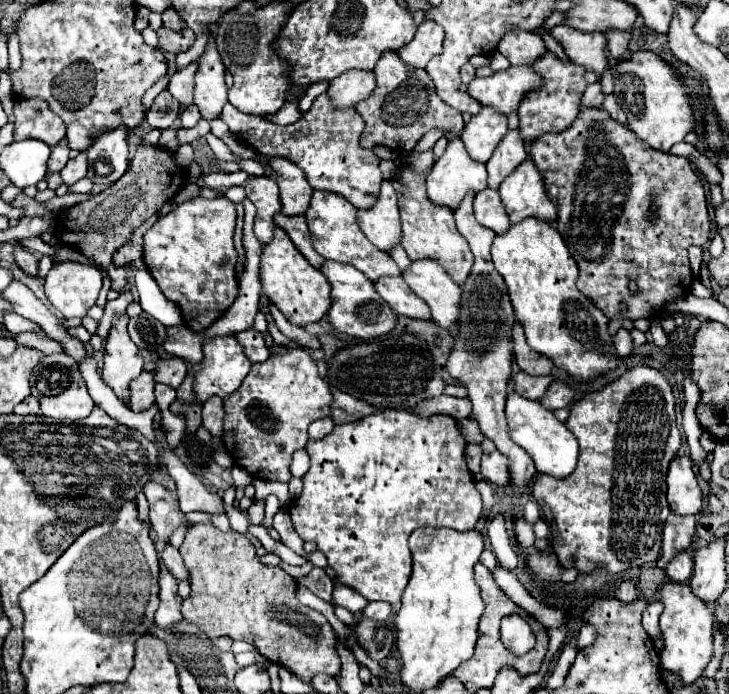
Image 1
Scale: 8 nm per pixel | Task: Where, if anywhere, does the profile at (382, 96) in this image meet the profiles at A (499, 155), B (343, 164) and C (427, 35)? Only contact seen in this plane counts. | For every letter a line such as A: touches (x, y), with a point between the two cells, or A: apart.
A: apart
B: touches (362, 130)
C: touches (407, 63)

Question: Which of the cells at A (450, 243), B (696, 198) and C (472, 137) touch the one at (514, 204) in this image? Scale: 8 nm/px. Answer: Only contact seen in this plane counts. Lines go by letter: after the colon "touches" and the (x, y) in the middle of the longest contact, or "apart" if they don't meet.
A: apart
B: touches (544, 188)
C: apart

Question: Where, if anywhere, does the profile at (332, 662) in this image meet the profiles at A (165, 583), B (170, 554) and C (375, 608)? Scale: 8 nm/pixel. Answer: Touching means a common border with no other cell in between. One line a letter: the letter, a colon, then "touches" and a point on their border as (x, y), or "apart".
A: touches (180, 609)
B: touches (184, 565)
C: apart

